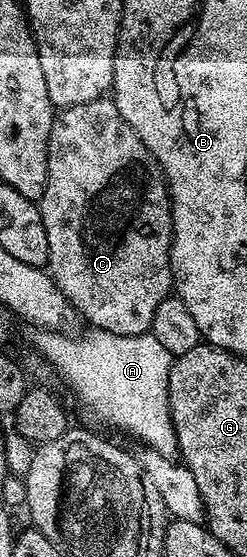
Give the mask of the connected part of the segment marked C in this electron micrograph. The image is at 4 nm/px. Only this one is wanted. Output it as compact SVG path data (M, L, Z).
M102 97L95 101L83 101L83 105L62 107L56 112L51 125L51 137L47 145L47 185L43 189L43 197L39 200L43 229L47 229L47 249L49 261L47 270L52 275L55 285L67 297L74 312L89 322L90 328L107 333L120 335L144 335L152 328L155 309L159 309L159 301L170 298L173 291L173 274L169 264L169 254L173 244L173 205L169 201L169 184L165 181L165 174L155 157L139 141L139 133L123 121L123 113L113 104L112 98Z

